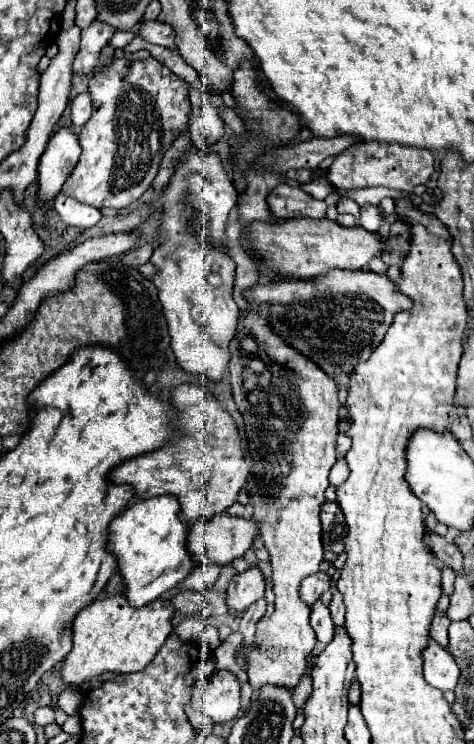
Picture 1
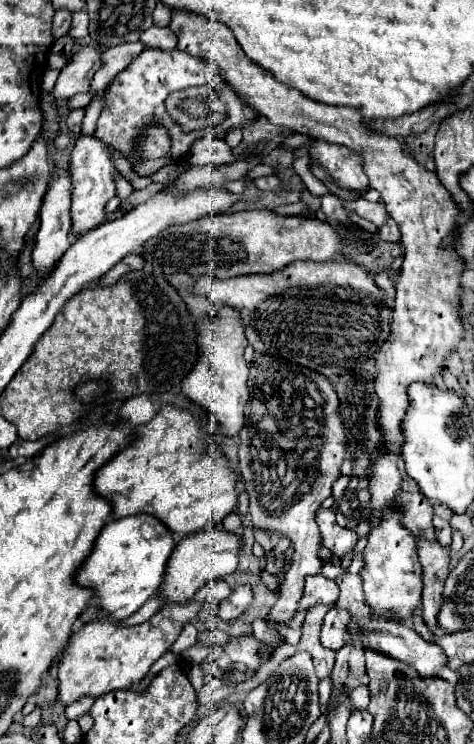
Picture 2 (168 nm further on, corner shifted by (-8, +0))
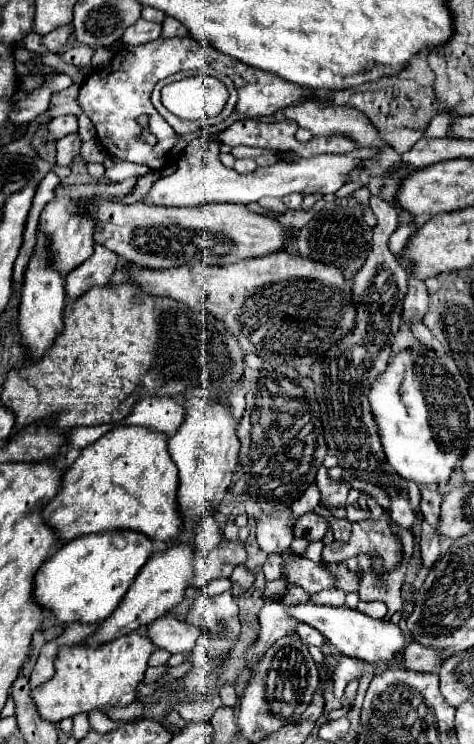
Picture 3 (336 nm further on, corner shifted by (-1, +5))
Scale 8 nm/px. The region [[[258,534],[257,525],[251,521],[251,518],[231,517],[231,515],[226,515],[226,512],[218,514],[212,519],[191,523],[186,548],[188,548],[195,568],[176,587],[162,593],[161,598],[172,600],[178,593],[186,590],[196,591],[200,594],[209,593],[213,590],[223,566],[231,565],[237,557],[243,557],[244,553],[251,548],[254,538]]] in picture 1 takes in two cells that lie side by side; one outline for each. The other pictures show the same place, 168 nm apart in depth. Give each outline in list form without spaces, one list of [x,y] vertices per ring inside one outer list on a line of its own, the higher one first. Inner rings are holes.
[[[221,513],[204,521],[193,522],[189,528],[186,548],[195,566],[225,566],[231,565],[237,557],[243,557],[251,548],[255,536],[259,534],[254,521],[240,517],[231,517]]]
[[[195,566],[193,571],[185,579],[182,579],[176,587],[162,593],[161,598],[164,600],[172,600],[178,593],[186,590],[196,591],[200,594],[209,593],[213,590],[218,574],[220,574],[222,568],[223,566]]]

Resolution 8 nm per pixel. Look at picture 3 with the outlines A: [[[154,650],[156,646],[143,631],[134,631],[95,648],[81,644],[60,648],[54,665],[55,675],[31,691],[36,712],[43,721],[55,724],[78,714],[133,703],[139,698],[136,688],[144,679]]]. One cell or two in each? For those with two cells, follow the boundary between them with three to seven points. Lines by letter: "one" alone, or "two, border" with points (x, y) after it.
A: one

